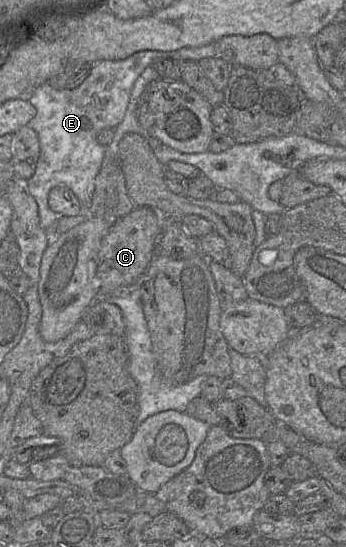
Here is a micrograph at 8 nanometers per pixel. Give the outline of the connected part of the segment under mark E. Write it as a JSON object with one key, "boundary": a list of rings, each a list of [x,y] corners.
{"boundary":[[[215,43],[200,47],[184,47],[175,51],[143,50],[126,59],[93,63],[89,76],[75,89],[55,89],[49,83],[39,86],[28,99],[36,108],[36,115],[27,125],[38,135],[40,156],[35,173],[27,180],[27,189],[38,205],[41,227],[46,229],[59,218],[48,204],[50,190],[59,185],[66,186],[74,192],[80,202],[80,215],[86,216],[86,203],[91,204],[95,178],[100,171],[107,148],[97,141],[97,135],[102,129],[115,128],[121,123],[132,87],[146,67],[159,58],[198,62],[203,58],[216,56]]]}

